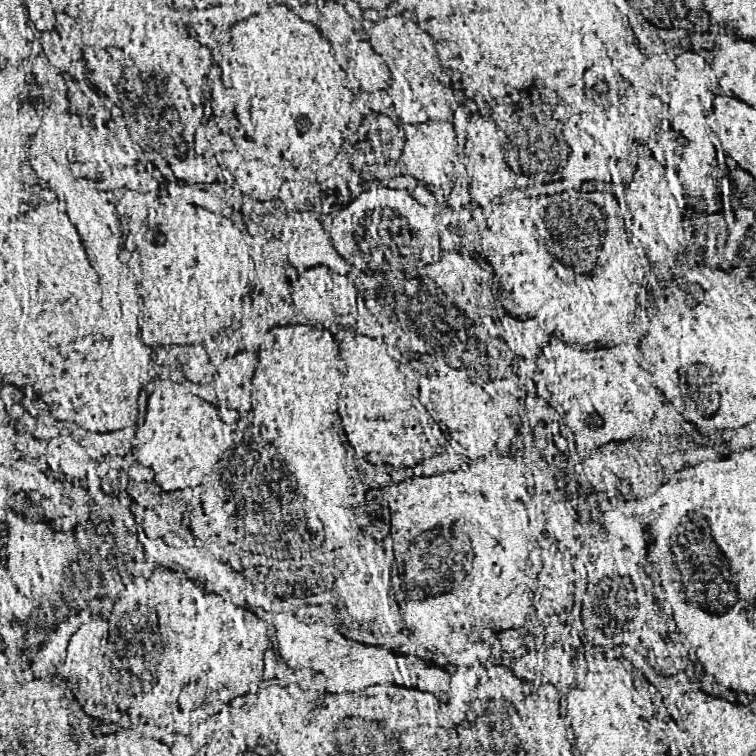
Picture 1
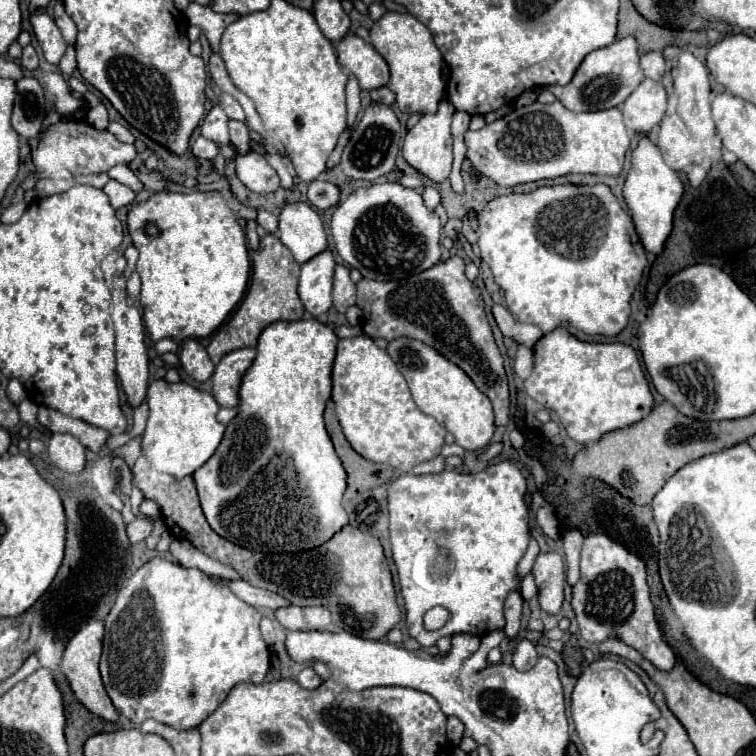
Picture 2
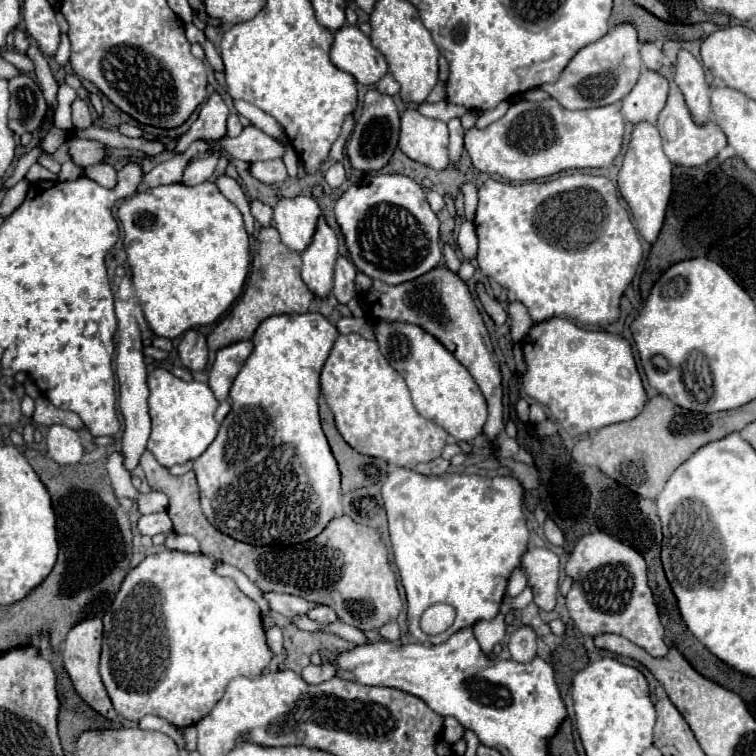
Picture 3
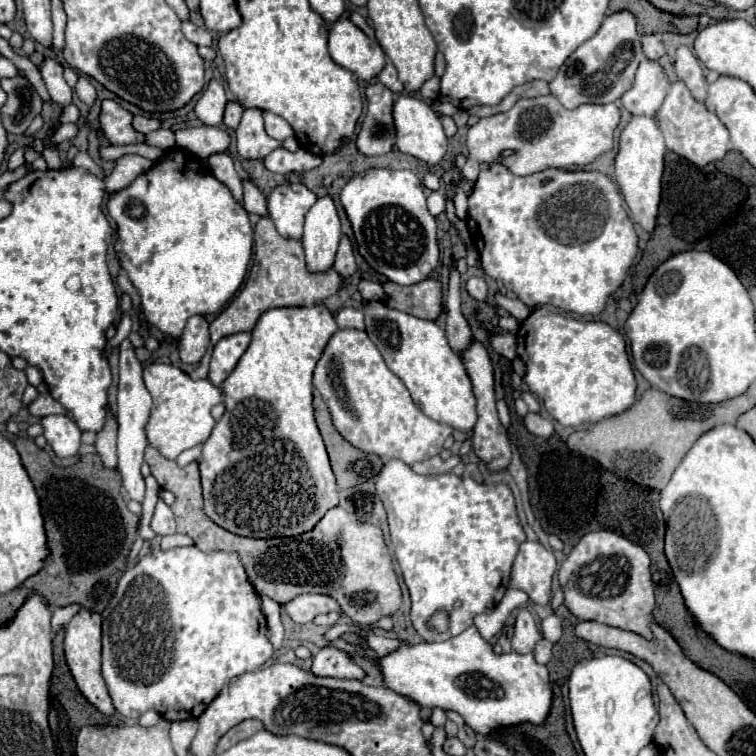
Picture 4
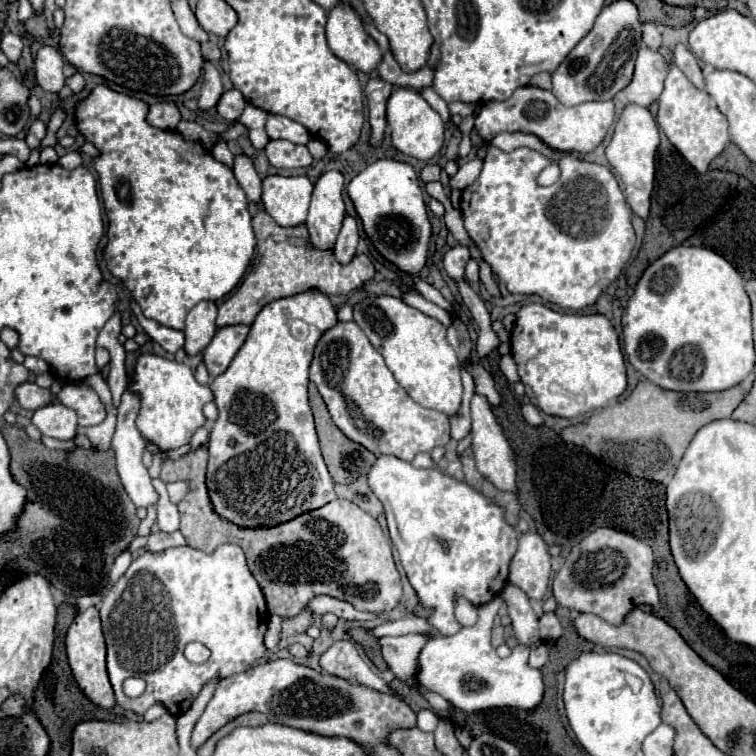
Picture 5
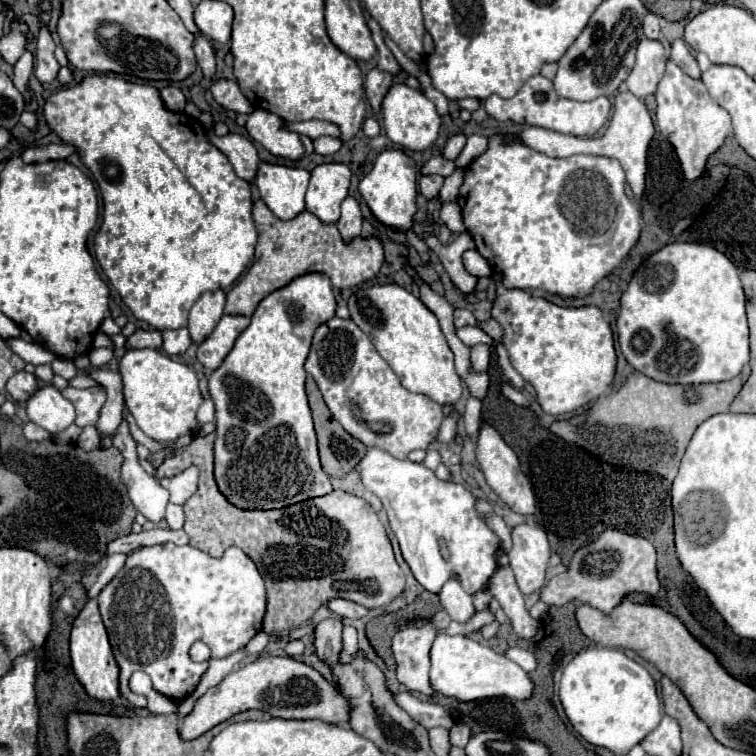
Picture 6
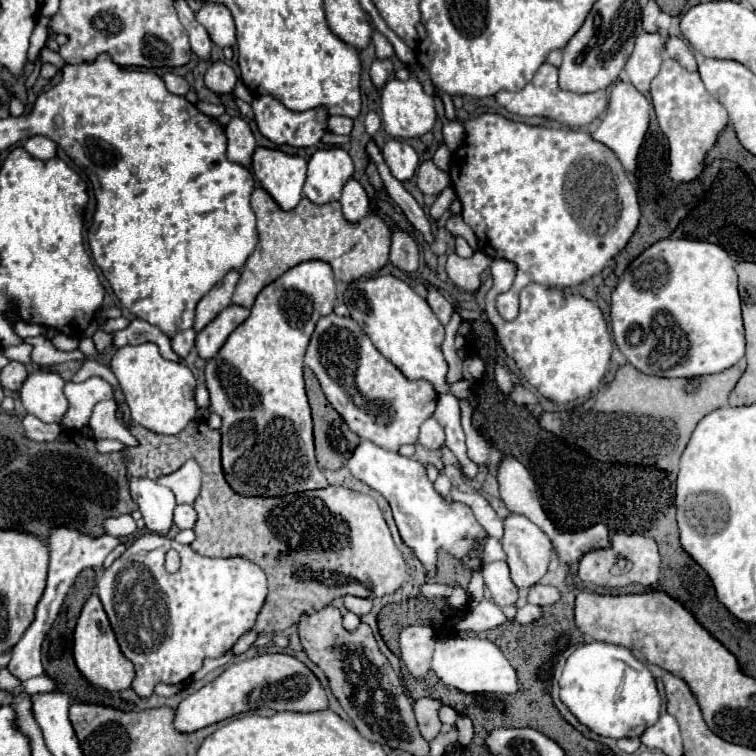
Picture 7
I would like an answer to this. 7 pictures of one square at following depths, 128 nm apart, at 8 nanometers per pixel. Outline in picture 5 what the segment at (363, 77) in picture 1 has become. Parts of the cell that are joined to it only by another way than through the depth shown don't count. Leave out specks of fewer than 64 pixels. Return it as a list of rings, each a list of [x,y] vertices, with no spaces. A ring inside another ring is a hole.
[[[340,2],[328,12],[326,38],[330,50],[340,60],[356,66],[366,74],[372,72],[382,60],[382,52],[376,40],[372,40],[372,36],[364,30],[360,16],[350,4]]]

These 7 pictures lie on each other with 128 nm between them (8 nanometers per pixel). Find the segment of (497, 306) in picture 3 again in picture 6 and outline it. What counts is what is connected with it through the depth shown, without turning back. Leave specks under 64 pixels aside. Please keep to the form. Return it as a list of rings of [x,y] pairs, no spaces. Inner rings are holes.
[[[466,250],[464,252],[464,256],[462,256],[462,260],[464,260],[464,266],[466,266],[466,270],[470,272],[470,274],[474,274],[474,276],[492,276],[492,266],[484,260],[484,256],[480,256],[480,252],[476,252],[476,250]]]

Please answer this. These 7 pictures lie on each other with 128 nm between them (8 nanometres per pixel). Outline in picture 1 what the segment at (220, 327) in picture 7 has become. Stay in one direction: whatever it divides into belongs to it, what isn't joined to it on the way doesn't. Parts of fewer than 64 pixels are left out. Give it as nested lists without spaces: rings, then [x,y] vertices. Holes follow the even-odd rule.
[[[238,352],[224,360],[214,380],[214,392],[220,410],[234,410],[244,414],[248,410],[248,380],[256,368],[252,352]]]

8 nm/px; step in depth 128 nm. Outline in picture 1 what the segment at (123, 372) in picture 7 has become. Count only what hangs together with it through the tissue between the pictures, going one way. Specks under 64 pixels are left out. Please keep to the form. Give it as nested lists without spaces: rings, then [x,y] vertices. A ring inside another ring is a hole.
[[[170,384],[162,394],[152,396],[150,412],[134,436],[134,456],[138,464],[148,466],[166,490],[194,488],[214,466],[230,440],[230,428],[218,418],[216,406],[198,400]]]

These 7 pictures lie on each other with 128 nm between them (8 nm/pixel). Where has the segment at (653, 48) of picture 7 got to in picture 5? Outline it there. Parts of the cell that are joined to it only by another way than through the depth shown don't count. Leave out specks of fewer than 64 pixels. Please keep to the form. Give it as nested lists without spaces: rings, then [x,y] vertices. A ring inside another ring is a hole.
[[[642,46],[636,56],[634,78],[624,88],[626,100],[648,108],[654,100],[658,100],[658,96],[664,88],[666,72],[668,72],[668,64],[666,64],[664,56],[658,50]]]

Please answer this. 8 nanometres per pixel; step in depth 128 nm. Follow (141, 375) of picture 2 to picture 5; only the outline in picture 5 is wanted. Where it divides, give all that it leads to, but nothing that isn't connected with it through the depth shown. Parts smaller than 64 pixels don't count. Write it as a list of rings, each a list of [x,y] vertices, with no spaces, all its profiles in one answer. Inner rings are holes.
[[[124,392],[122,396],[122,404],[118,406],[118,424],[116,424],[116,432],[112,436],[112,450],[116,452],[116,468],[118,468],[118,474],[120,474],[120,480],[130,496],[130,500],[136,504],[136,506],[142,506],[142,508],[148,508],[148,506],[156,506],[158,502],[158,492],[154,490],[152,486],[152,478],[148,474],[148,468],[142,464],[142,452],[146,448],[146,440],[144,436],[138,432],[134,420],[138,416],[138,400],[132,392]]]

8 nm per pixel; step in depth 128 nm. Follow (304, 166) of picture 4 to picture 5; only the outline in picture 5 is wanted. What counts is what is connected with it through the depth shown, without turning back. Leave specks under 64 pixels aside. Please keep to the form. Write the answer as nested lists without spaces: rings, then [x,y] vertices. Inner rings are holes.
[[[270,140],[264,148],[268,160],[276,168],[300,168],[312,162],[312,156],[306,146],[292,144],[288,140]]]

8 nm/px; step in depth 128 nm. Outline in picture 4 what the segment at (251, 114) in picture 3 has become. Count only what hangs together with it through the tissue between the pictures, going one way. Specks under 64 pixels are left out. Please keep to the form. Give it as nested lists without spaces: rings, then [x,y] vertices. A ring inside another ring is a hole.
[[[264,112],[264,122],[266,122],[266,132],[268,136],[272,136],[274,140],[286,140],[286,138],[296,138],[294,128],[280,116],[272,114],[272,112]]]

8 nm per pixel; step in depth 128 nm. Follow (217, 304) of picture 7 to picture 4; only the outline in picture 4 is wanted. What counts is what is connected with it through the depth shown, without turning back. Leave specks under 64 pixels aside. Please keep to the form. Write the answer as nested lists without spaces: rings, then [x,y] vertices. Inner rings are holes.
[[[192,316],[186,322],[184,334],[178,340],[180,348],[180,360],[184,364],[196,364],[206,354],[210,346],[210,332],[208,332],[208,320],[204,316]]]

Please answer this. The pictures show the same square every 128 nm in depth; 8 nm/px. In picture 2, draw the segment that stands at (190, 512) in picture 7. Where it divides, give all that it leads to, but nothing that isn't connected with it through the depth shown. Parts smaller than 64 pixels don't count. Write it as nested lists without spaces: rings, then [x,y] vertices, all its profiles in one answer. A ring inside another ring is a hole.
[[[136,518],[134,522],[128,524],[128,538],[130,542],[140,542],[148,538],[154,530],[154,520],[152,518]]]

